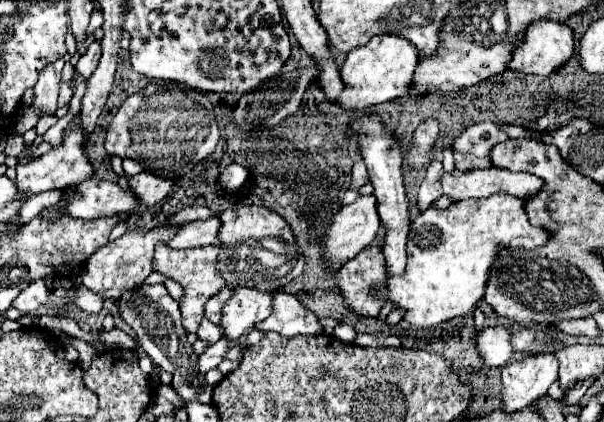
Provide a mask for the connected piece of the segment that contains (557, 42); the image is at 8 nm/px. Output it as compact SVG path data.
M540 20L528 26L524 42L516 48L516 54L512 56L512 62L508 68L538 74L538 76L550 76L554 70L564 66L574 56L574 32L566 24L556 24L550 20Z

